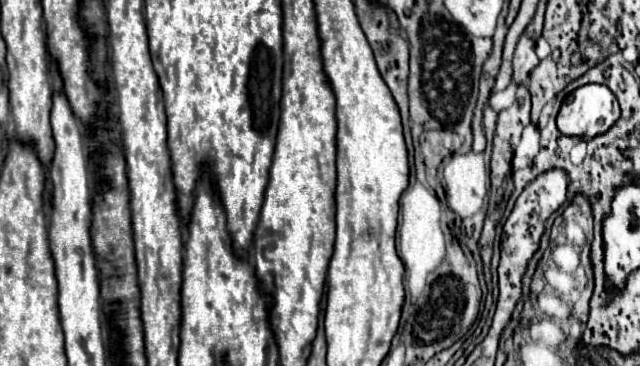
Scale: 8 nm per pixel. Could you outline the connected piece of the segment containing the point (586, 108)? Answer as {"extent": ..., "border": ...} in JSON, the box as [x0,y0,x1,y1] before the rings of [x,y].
{"extent":[558,84,620,138],"border":[[[586,84],[572,92],[572,98],[566,100],[558,112],[558,130],[564,136],[588,136],[594,138],[598,134],[604,134],[616,120],[620,118],[618,100],[612,94],[612,90],[604,84]]]}

